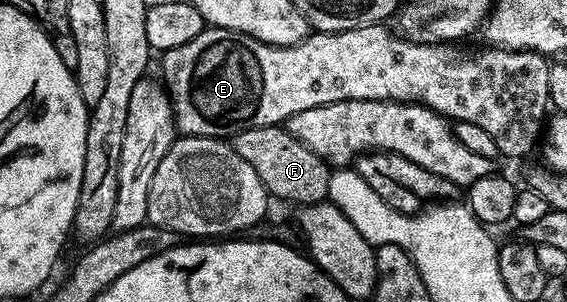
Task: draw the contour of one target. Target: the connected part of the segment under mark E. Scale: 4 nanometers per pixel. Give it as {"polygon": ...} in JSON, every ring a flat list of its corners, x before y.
{"polygon":[[378,24,376,26,364,26,354,30,340,30,338,34,327,34,324,32,310,33,308,38,303,39,294,46,272,46,266,42,260,42,249,34,240,34,234,30,222,30,220,28,206,28,201,31,195,40,183,44,174,50,164,51,161,62,161,70,165,73,166,87,171,88,173,100,173,120,176,129,182,135,191,138,220,138,228,139,234,134,243,132,247,128,259,128,260,126,280,126,288,123,291,116,299,112,307,112,307,108,315,108,323,104,335,104,343,100,379,100,380,102,419,102,422,106,430,106,444,118,454,123,466,122,483,128,483,132,491,135,495,140,498,155,506,154,509,158,525,158,533,150,533,145,538,145,543,134,543,127,547,122,547,115,551,110,549,93,547,92,547,72,551,65,550,59,544,54,537,54,534,50,498,50,496,48,484,48,485,50,473,50,470,54,461,54,453,44,421,43,412,42,401,34,388,30,388,25]]}

